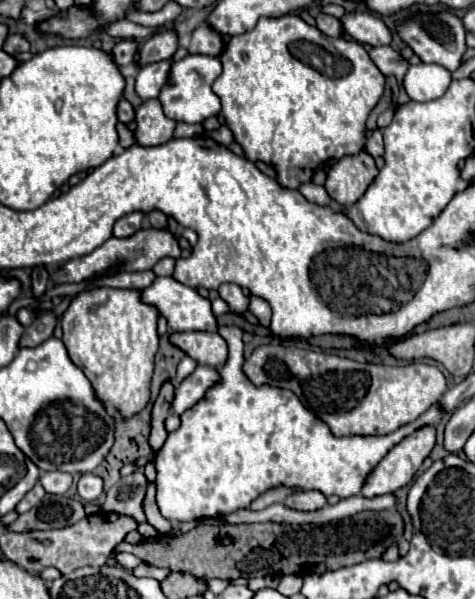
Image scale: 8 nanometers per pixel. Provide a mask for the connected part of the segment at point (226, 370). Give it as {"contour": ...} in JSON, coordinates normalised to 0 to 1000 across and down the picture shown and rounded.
{"contour":[[[497,543],[467,544],[461,546],[461,558],[478,571],[482,584],[480,603],[463,616],[467,636],[455,639],[417,676],[408,676],[404,683],[379,693],[383,699],[379,716],[366,723],[354,723],[354,733],[333,753],[333,766],[324,773],[328,810],[333,810],[328,840],[333,840],[337,856],[358,870],[404,870],[417,863],[488,856],[497,850],[522,846],[547,823],[581,810],[606,810],[623,816],[665,816],[682,826],[712,826],[716,833],[754,826],[766,810],[771,793],[800,773],[800,766],[829,743],[838,743],[855,726],[872,723],[880,713],[918,706],[926,693],[935,696],[922,676],[914,676],[872,706],[851,710],[821,726],[703,730],[695,716],[661,689],[653,689],[615,653],[568,646],[568,643],[539,646],[518,633],[518,626],[509,623],[514,571],[512,553],[505,548]]]}

